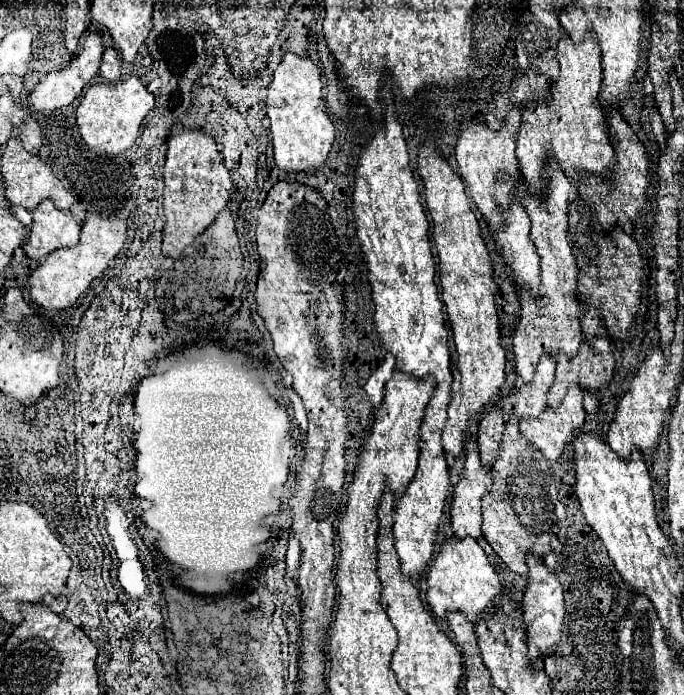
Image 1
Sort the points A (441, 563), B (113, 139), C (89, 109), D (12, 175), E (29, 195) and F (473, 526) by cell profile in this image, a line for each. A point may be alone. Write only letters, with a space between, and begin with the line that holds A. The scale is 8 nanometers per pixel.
A
B C
D E
F

